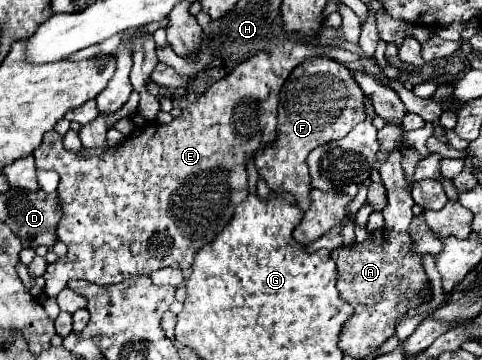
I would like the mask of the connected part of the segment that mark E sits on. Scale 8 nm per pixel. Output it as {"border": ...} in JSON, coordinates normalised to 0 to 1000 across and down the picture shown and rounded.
{"border":[[[593,111],[577,133],[556,133],[552,144],[490,178],[469,217],[444,228],[398,294],[382,306],[378,322],[361,328],[353,344],[332,350],[303,339],[290,356],[290,372],[261,383],[237,428],[224,422],[199,439],[166,439],[162,422],[145,422],[129,406],[124,372],[112,361],[95,367],[87,400],[66,422],[66,433],[79,472],[116,472],[124,483],[120,544],[133,600],[116,644],[120,667],[141,683],[137,722],[120,722],[95,744],[95,822],[120,822],[149,772],[220,794],[253,783],[266,767],[307,767],[349,739],[390,750],[407,700],[461,644],[461,633],[481,611],[485,578],[510,556],[510,450],[531,417],[573,389],[573,300],[585,233],[627,167],[664,150],[710,178],[739,172],[747,161],[747,150],[730,150],[710,133],[651,133],[643,122]]]}

